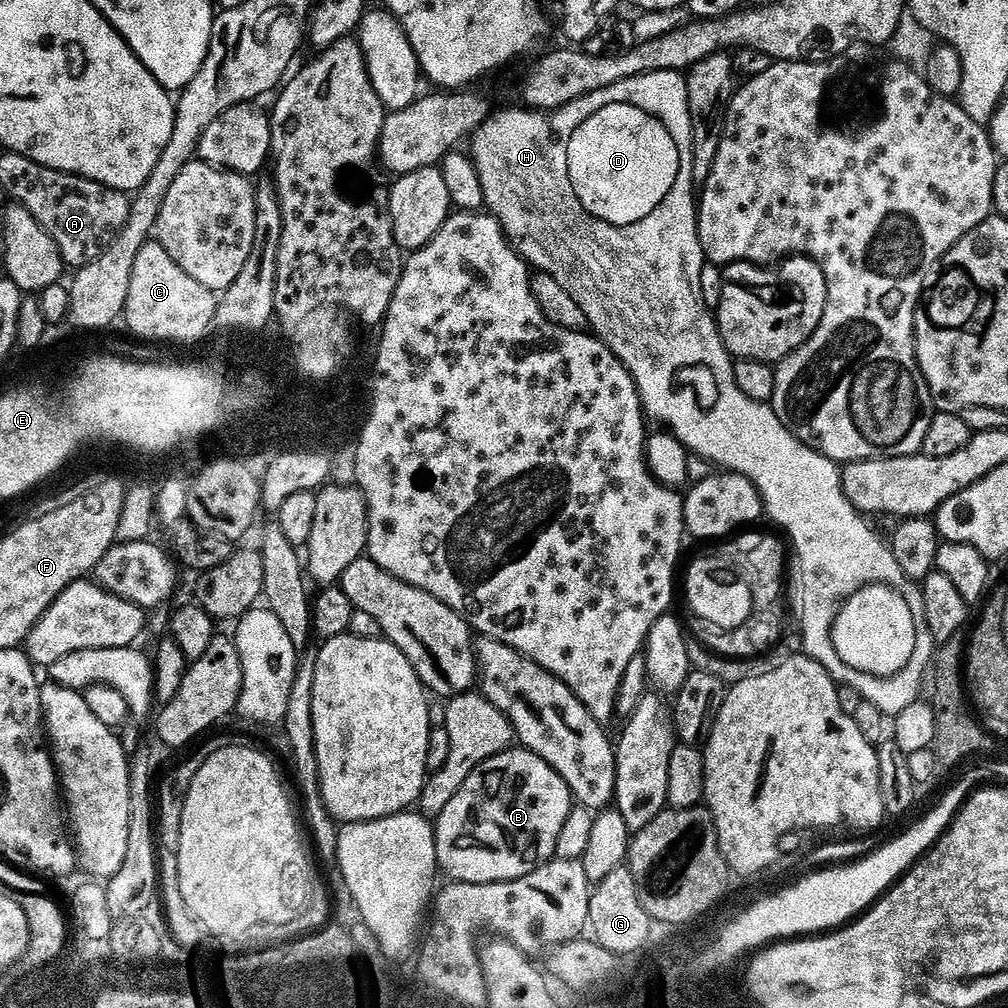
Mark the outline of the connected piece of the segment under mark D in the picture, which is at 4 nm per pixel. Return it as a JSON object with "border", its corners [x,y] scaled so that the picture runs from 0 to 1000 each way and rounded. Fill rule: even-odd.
{"border":[[[624,102],[602,103],[587,113],[565,139],[565,177],[578,206],[593,216],[612,222],[632,218],[633,212],[638,212],[640,208],[646,209],[646,204],[653,202],[653,196],[659,194],[665,185],[669,185],[669,176],[673,173],[671,162],[671,147],[667,147],[663,131],[659,131],[651,119],[643,119],[639,111],[631,111]]]}

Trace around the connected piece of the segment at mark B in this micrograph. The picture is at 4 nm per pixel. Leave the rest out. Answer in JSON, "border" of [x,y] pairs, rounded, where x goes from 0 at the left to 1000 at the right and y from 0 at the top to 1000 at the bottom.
{"border":[[[509,740],[478,756],[431,813],[434,858],[457,877],[497,877],[499,873],[513,873],[552,849],[558,819],[562,819],[562,812],[568,805],[567,786],[557,770],[538,756],[534,748],[519,740]]]}

